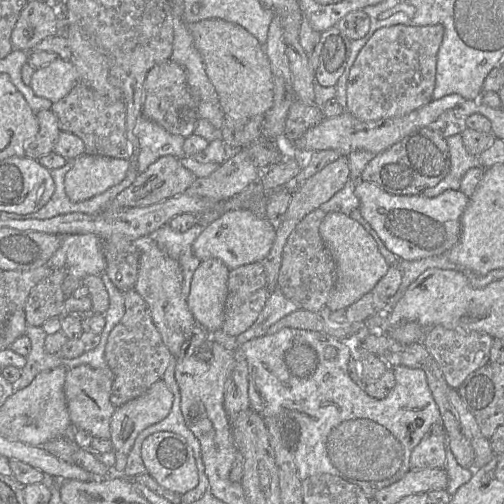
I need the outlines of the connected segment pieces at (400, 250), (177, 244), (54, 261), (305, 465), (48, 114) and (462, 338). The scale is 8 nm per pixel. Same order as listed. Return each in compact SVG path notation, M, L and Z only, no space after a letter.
M358 181L355 195L359 199L362 217L376 231L386 248L399 260L414 261L445 255L459 241L461 217L469 197L460 190L446 190L438 196L427 198L422 194L391 195L377 185Z
M168 223L148 235L163 252L180 265L183 280L182 294L186 302L190 293L193 274L201 263L201 260L193 254L192 244L204 228L204 226L196 223L185 232L177 232Z
M95 234L62 235L61 245L46 263L52 269L66 269L68 275L83 279L88 275L100 276L106 268L106 260L102 250L103 240Z
M277 287L274 291L269 293L263 310L249 329L237 337L228 336L224 334L222 329L219 329L211 333L212 340L219 343L227 350L235 351L240 347L240 349L243 351L248 364L248 396L250 401L250 409L258 413L262 418L286 415L298 422L300 427L300 437L295 452L295 464L297 468L297 475L301 481L316 474L331 474L338 476L350 483L358 485L369 499L373 499L376 491L387 487L404 477L404 475L411 469L410 458L413 449L420 443L425 433L433 424L441 423L441 415L427 384L426 374L422 369L418 368L409 368L406 366L393 367L396 384L392 392L382 400L377 400L373 397L370 397L365 392L364 385L356 384L354 381L352 381L348 373L349 361L352 357L354 357L353 344L351 345L351 343L347 341L340 340L325 333L295 328L283 328L274 334L267 335L267 332L272 325L287 315L297 311L298 309L299 307L294 302L287 299Z
M40 110L36 113L39 131L25 146L25 157L38 160L49 154L58 140L61 132L59 122L52 110Z
M433 326L428 328L424 345L437 362L449 387L457 389L469 374L489 363L493 340L492 336L484 332Z

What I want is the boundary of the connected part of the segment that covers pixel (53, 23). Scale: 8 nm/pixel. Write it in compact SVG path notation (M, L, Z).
M28 2L11 34L13 50L28 51L49 36L58 33L58 10L50 2Z

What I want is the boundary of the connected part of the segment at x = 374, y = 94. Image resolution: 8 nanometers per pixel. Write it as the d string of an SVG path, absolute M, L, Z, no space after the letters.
M393 25L376 30L350 68L346 111L360 121L371 122L404 116L431 102L443 33L441 25Z

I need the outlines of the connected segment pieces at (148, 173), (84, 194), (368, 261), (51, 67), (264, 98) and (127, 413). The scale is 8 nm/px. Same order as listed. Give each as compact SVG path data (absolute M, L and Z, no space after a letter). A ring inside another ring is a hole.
M164 156L137 175L133 183L120 192L105 211L149 206L185 193L196 180L174 156Z
M82 154L65 175L65 193L72 202L88 200L119 184L129 166L127 159Z
M329 212L323 219L319 233L336 264L337 279L326 303L326 312L344 309L371 292L383 278L390 265L380 253L373 237L358 222L340 212Z
M57 58L48 65L35 69L29 86L36 96L54 103L65 97L78 83L75 66L70 61Z
M221 19L191 23L188 29L218 94L224 125L241 127L251 117L265 115L273 103L274 83L269 60L257 39L240 25Z
M159 380L144 394L116 409L111 418L113 451L128 455L141 431L167 417L173 404L173 394Z

